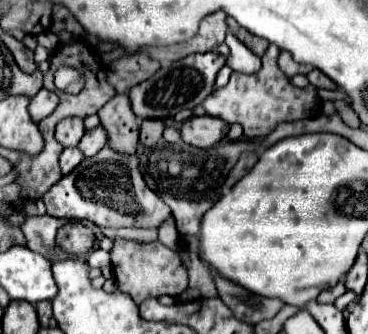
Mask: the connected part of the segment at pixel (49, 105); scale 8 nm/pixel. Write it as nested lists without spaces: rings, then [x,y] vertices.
[[[41,89],[29,103],[29,115],[35,123],[39,123],[47,115],[51,115],[57,105],[59,105],[59,97],[47,89]]]

